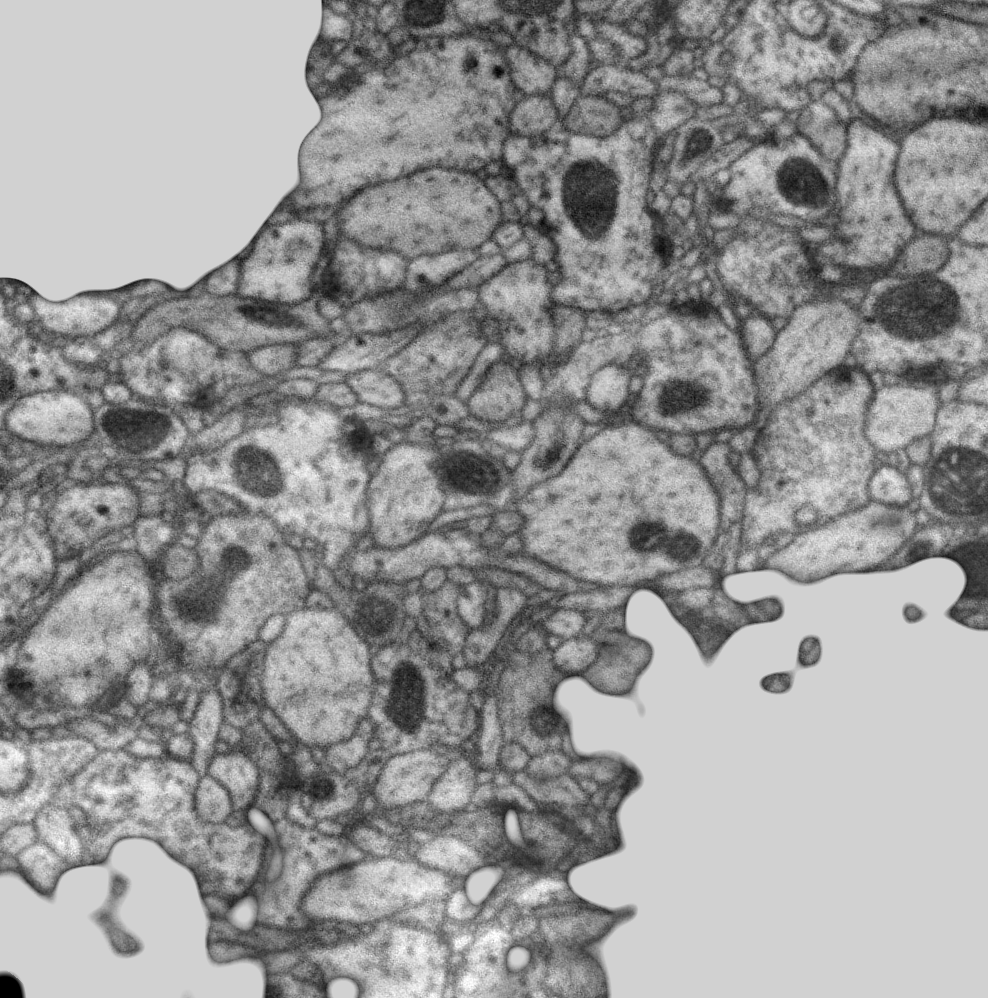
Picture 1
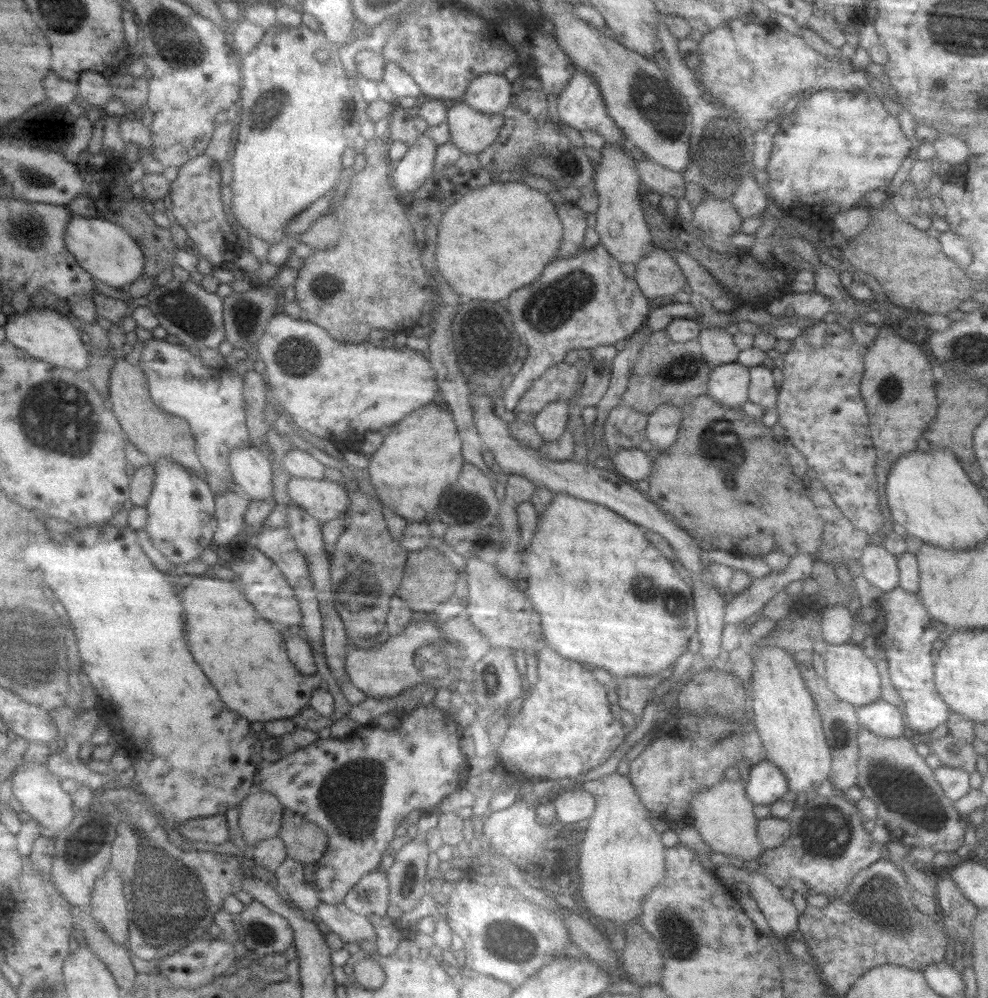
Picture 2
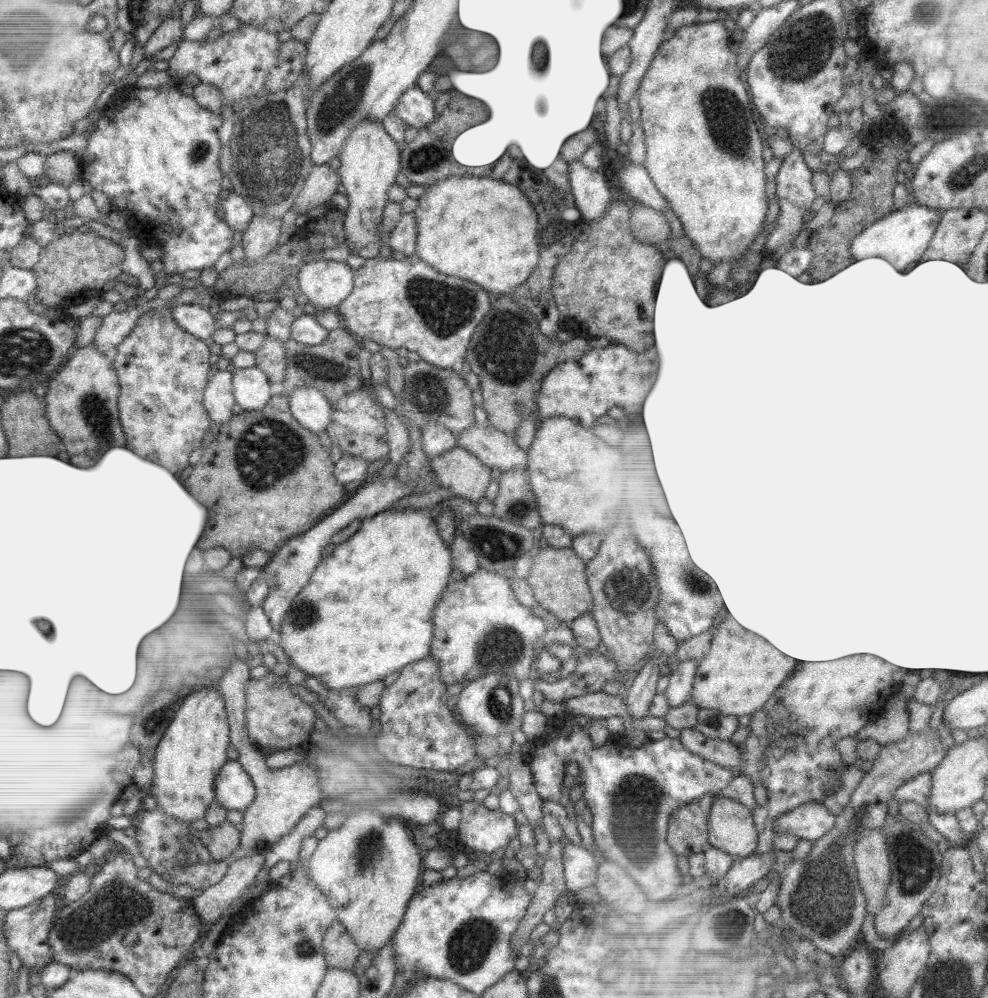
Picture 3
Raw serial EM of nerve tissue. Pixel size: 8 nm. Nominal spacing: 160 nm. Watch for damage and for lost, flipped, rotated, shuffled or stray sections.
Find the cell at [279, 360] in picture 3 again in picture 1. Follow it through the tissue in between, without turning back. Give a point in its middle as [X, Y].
[548, 764]

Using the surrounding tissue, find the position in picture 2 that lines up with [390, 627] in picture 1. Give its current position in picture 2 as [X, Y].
[505, 335]

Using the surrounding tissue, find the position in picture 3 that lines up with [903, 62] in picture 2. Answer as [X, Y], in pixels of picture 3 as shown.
[84, 62]

